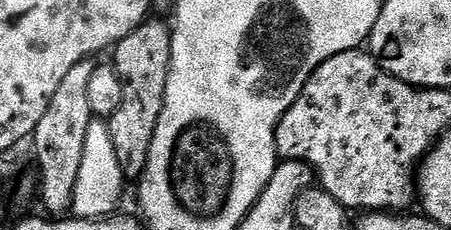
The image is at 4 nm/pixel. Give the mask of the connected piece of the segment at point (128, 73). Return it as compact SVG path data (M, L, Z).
M149 18L138 29L134 29L114 48L114 66L124 83L122 105L118 113L107 120L110 141L114 141L114 153L118 153L118 165L122 165L125 180L136 181L146 169L150 157L150 141L154 141L154 129L158 129L158 117L162 117L166 81L172 60L172 29L167 22Z

